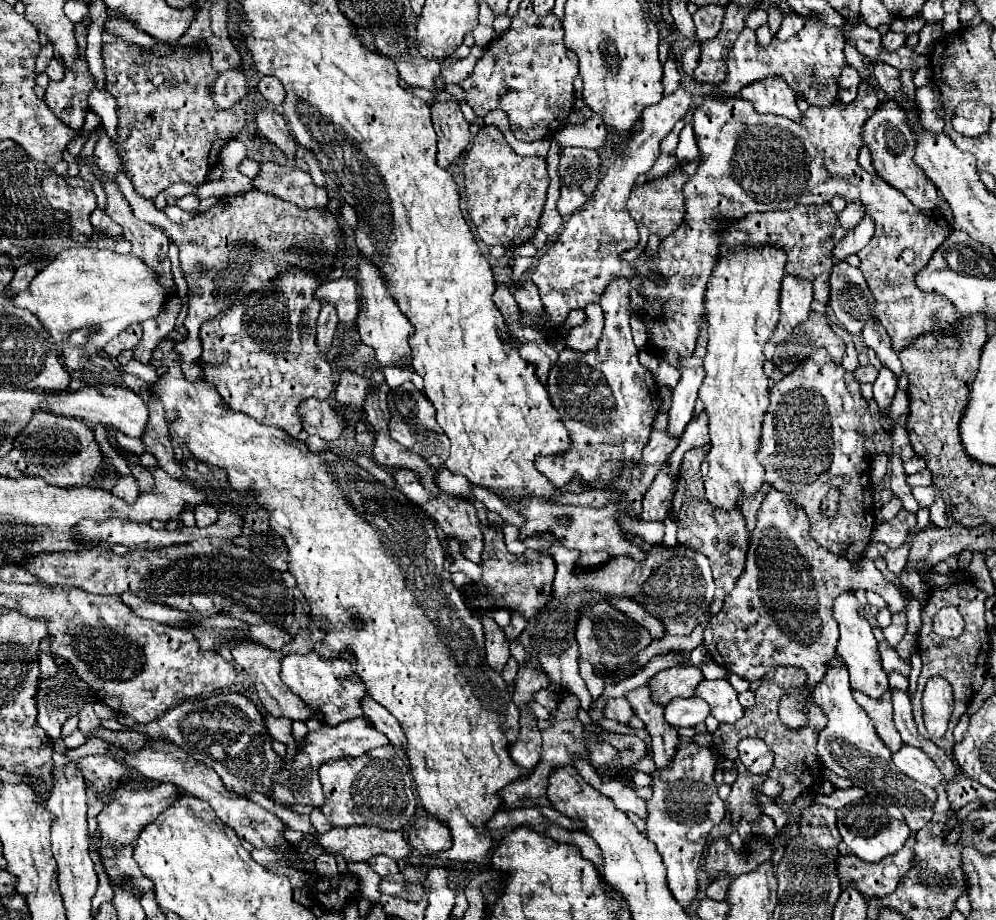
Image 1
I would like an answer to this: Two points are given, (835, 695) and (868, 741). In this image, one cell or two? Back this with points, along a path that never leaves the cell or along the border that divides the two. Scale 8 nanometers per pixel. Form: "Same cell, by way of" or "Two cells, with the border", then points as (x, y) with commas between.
Same cell, by way of (846, 716)

